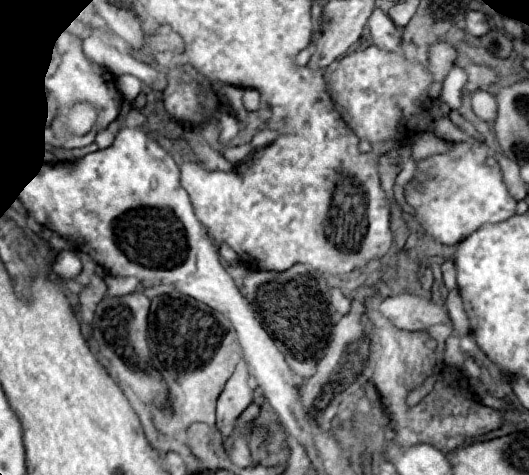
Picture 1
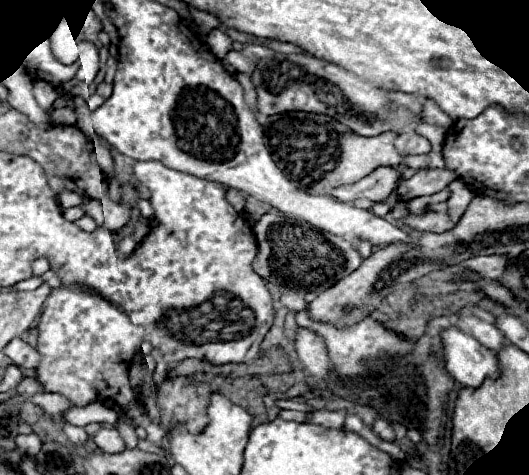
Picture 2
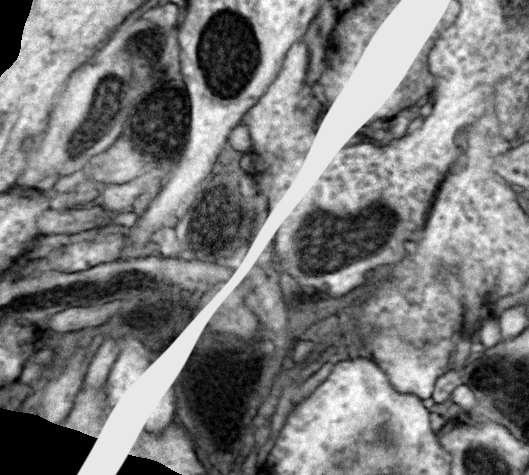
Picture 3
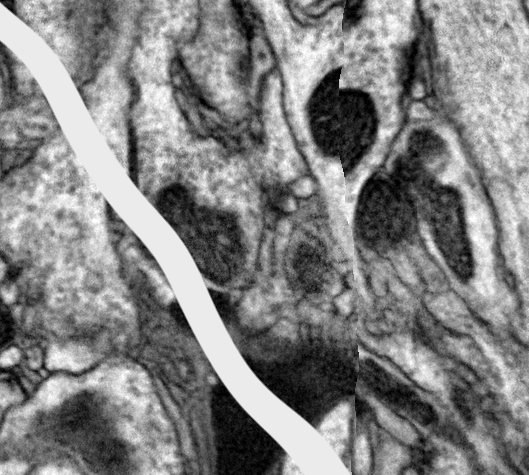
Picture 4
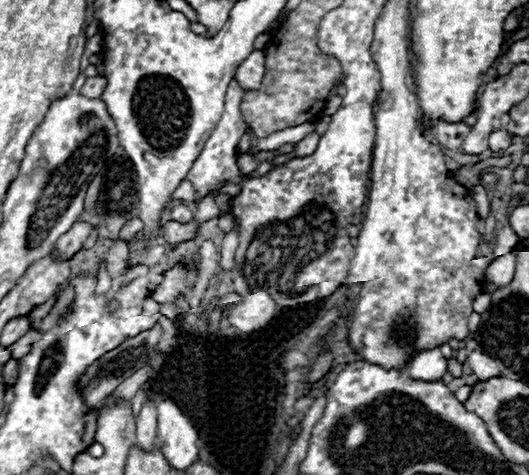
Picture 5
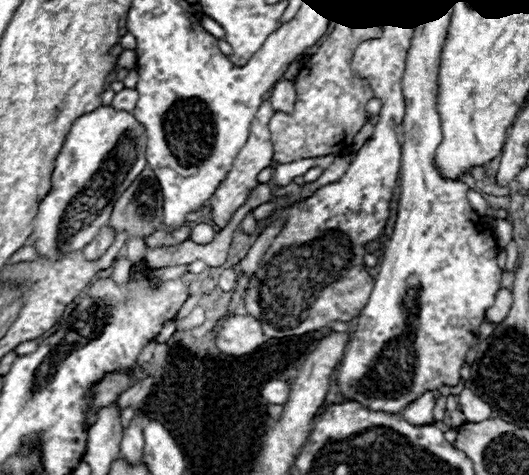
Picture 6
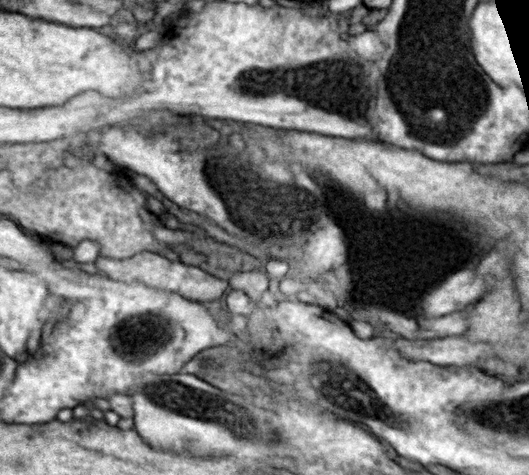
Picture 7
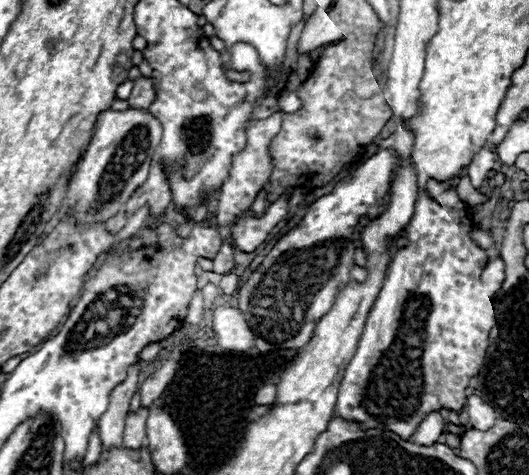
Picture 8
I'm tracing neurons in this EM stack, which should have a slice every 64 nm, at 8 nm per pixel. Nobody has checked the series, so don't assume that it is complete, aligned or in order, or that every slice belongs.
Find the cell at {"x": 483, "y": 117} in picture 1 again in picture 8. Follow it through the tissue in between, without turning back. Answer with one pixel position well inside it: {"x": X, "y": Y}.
{"x": 494, "y": 275}

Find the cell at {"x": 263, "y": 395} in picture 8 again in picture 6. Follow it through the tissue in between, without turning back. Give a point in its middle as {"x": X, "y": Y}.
{"x": 276, "y": 392}

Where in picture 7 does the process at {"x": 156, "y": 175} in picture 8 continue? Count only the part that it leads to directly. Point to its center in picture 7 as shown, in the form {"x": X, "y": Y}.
{"x": 218, "y": 364}

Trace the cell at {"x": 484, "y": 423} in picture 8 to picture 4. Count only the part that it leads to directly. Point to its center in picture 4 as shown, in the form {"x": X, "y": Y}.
{"x": 6, "y": 361}

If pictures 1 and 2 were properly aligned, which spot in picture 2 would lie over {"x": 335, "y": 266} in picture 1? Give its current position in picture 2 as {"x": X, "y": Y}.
{"x": 259, "y": 304}

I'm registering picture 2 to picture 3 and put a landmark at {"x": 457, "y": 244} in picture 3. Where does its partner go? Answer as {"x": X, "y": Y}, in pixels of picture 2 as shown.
{"x": 111, "y": 343}

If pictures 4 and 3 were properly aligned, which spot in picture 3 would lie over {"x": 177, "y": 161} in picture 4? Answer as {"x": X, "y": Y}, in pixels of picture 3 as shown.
{"x": 390, "y": 177}

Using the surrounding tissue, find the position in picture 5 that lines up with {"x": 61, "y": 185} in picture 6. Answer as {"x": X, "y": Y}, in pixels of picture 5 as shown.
{"x": 35, "y": 171}

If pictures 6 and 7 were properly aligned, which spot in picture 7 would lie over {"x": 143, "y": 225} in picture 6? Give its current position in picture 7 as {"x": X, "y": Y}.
{"x": 242, "y": 360}

